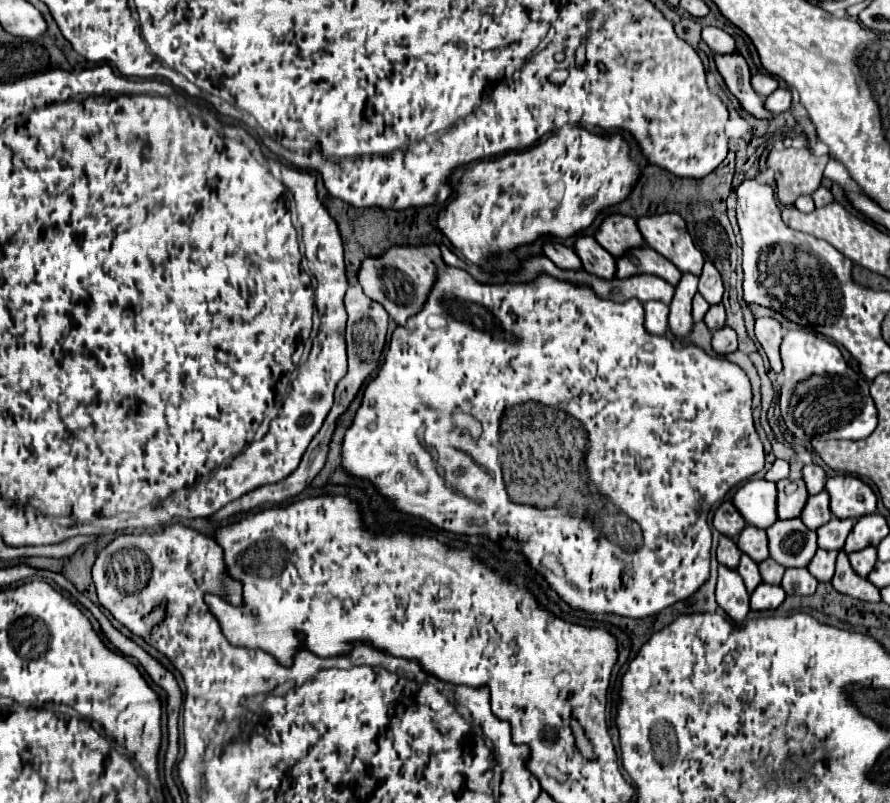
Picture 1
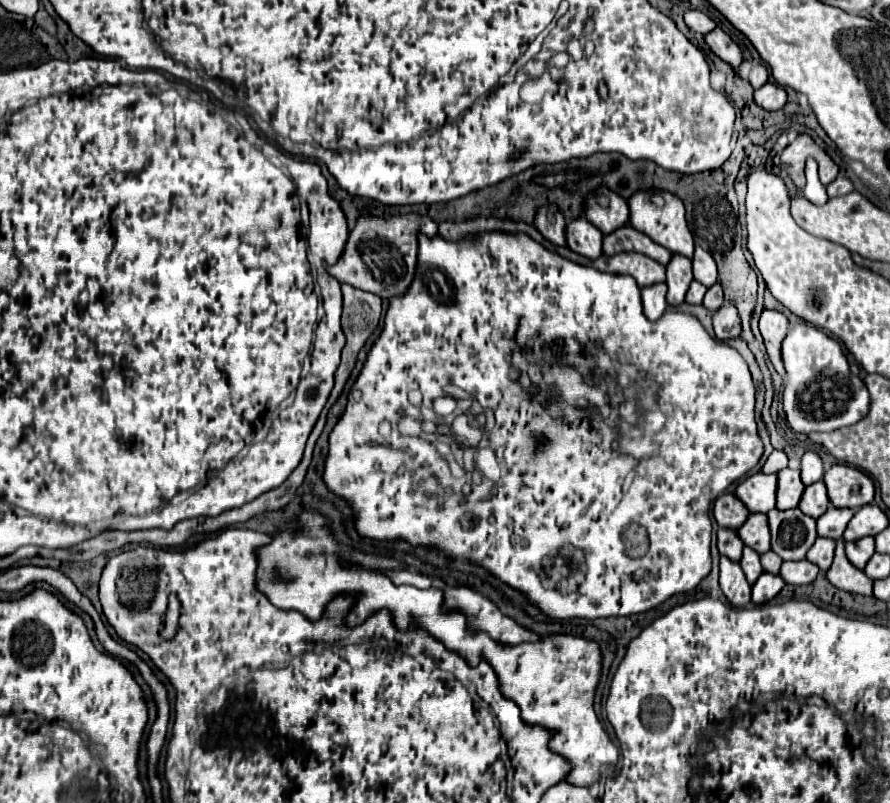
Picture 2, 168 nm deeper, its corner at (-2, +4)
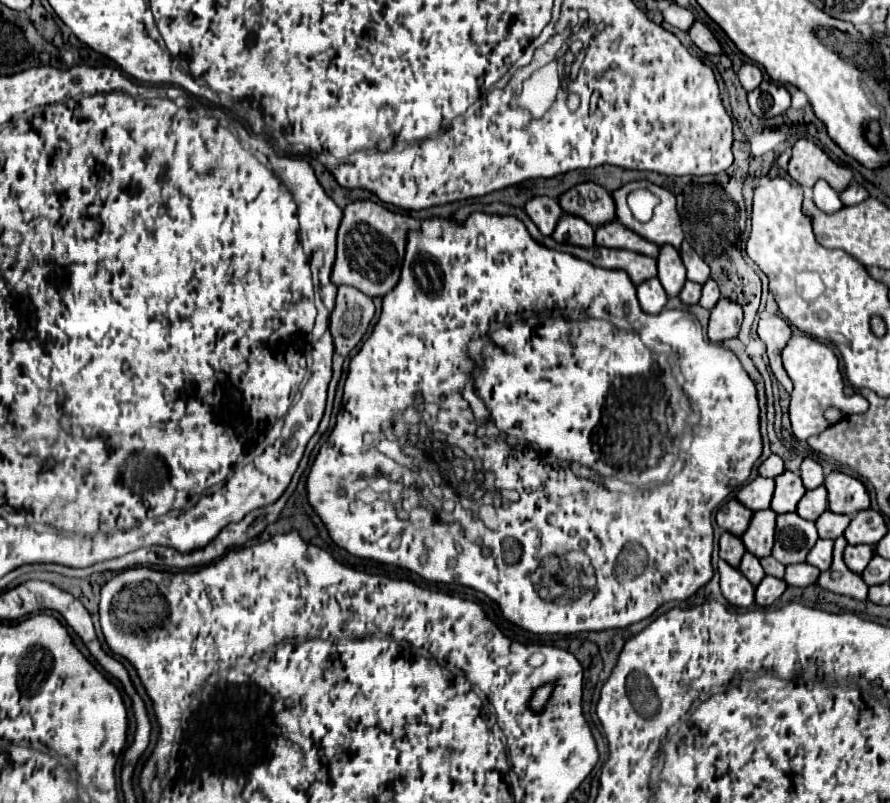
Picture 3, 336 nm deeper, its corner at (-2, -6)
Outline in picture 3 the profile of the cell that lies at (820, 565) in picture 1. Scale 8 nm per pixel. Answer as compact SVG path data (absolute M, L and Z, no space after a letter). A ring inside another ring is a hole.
M818 540L816 546L808 552L808 564L814 564L816 568L820 568L822 572L830 568L832 564L832 540Z

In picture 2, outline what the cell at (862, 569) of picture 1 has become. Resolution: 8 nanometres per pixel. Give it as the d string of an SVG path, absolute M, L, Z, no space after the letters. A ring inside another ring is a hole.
M870 536L862 538L858 542L846 542L846 556L860 570L864 570L864 566L872 558L872 554L874 554L874 538L870 538Z

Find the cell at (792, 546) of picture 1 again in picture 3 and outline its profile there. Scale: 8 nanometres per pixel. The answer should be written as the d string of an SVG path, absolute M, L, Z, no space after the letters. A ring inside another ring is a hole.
M796 512L780 514L776 518L776 544L772 556L784 566L804 562L816 540L818 532L814 522L800 518Z

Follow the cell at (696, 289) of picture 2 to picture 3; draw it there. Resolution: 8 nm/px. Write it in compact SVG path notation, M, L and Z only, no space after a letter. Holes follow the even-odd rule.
M686 280L684 288L682 288L682 292L680 292L680 300L682 300L684 304L698 304L698 300L700 300L700 290L702 290L702 286L698 286L698 282Z

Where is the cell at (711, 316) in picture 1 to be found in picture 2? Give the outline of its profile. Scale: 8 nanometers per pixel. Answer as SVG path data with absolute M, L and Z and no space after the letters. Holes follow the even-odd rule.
M714 284L712 288L708 288L708 292L706 292L706 296L704 296L704 306L706 306L710 312L716 312L722 304L724 304L722 286L720 286L720 284Z

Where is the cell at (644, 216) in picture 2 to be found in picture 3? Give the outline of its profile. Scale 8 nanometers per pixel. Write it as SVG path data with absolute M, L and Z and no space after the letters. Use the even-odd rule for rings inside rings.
M640 180L640 182L630 182L618 190L612 192L612 198L614 198L614 204L616 204L616 218L630 230L634 230L636 234L640 234L642 238L662 246L662 244L674 244L674 248L680 248L682 240L684 240L684 234L682 234L682 226L680 226L680 216L676 212L676 200L674 196L662 188L662 186L656 186L648 180ZM636 188L646 188L650 190L654 196L658 196L658 206L654 208L654 216L648 220L648 222L638 222L628 204L626 204L626 196L630 190L636 190Z

